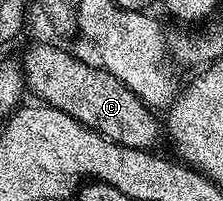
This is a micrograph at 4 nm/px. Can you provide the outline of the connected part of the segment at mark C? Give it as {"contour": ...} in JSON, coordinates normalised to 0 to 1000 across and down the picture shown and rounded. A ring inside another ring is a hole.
{"contour":[[[143,224],[99,299],[108,418],[161,478],[148,488],[278,547],[484,697],[547,731],[695,746],[717,682],[726,701],[722,587],[713,602],[668,522],[601,473],[565,413],[493,373],[480,343],[417,323],[354,303],[332,269],[251,224]]]}

